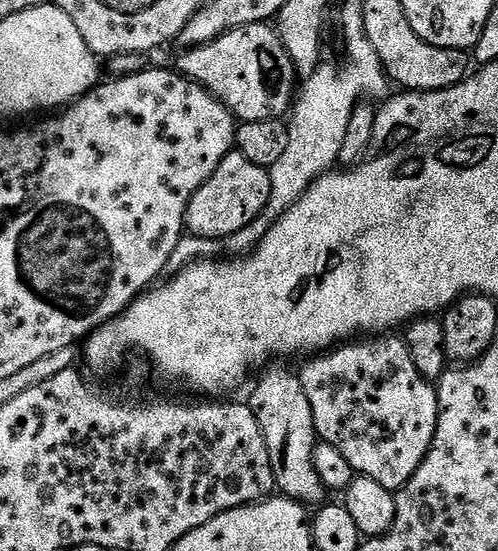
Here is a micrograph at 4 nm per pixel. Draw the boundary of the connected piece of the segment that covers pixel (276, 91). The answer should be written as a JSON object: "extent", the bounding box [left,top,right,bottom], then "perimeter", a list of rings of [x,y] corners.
{"extent":[176,22,296,121],"perimeter":[[[269,22],[244,25],[240,29],[232,29],[216,41],[206,43],[203,47],[191,47],[181,52],[176,70],[186,79],[206,88],[211,95],[216,96],[228,110],[234,114],[235,120],[268,121],[282,119],[291,110],[296,99],[296,72],[292,65],[292,57],[288,57],[288,49],[280,41],[277,30]]]}

